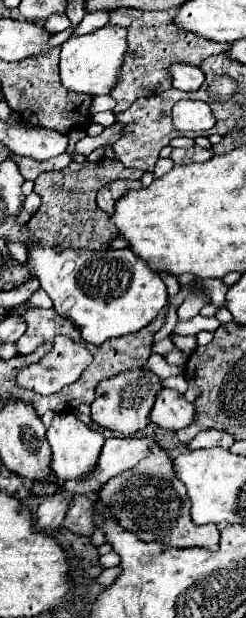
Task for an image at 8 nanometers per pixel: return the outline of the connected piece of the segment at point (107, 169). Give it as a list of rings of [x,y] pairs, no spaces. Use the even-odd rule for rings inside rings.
[[[105,157],[95,163],[83,161],[83,165],[73,165],[61,171],[39,175],[35,181],[35,193],[41,195],[43,203],[29,221],[29,229],[33,237],[43,247],[53,247],[55,251],[63,251],[63,249],[105,251],[109,249],[109,241],[117,239],[117,227],[113,227],[109,215],[97,207],[95,195],[109,181],[141,179],[141,177],[143,177],[143,171],[127,169],[121,165],[121,161],[109,161]]]

